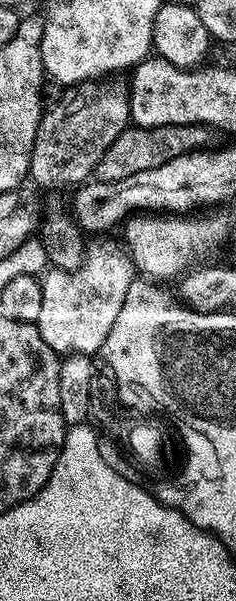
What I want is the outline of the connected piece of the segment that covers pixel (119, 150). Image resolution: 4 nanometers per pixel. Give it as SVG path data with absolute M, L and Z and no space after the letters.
M164 125L154 129L126 127L117 136L115 143L111 143L111 147L107 147L103 159L97 164L96 180L101 183L116 183L127 179L131 175L135 175L139 171L151 171L151 167L159 167L163 163L167 163L184 153L195 153L204 150L210 144L209 133L210 130L204 125Z

